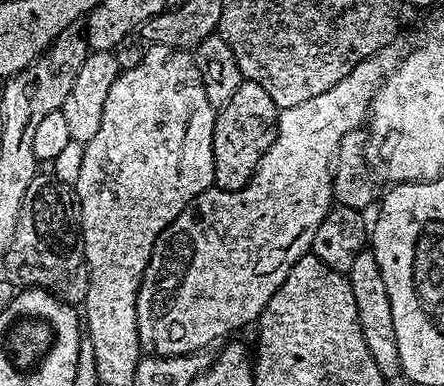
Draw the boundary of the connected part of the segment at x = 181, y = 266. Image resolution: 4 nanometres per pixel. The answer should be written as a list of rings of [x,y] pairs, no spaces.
[[[395,46],[381,49],[377,54],[365,58],[365,62],[353,66],[351,73],[345,78],[341,78],[341,82],[337,82],[337,86],[331,87],[330,90],[325,90],[325,94],[317,94],[317,98],[309,98],[309,102],[301,102],[297,106],[289,106],[282,109],[279,113],[279,125],[277,126],[277,134],[273,138],[273,146],[269,146],[269,150],[265,150],[257,170],[251,175],[251,181],[236,192],[226,192],[212,186],[206,192],[200,194],[189,206],[185,206],[185,210],[181,210],[181,214],[177,214],[177,218],[173,218],[173,222],[161,233],[153,246],[153,254],[149,258],[149,266],[145,266],[145,274],[141,278],[141,286],[137,294],[137,330],[139,331],[139,346],[144,353],[153,356],[190,356],[199,354],[204,351],[202,348],[209,347],[214,340],[220,339],[219,341],[222,341],[227,338],[222,338],[222,336],[227,336],[230,332],[235,332],[238,328],[245,327],[246,324],[254,325],[258,321],[259,315],[263,313],[265,306],[269,302],[269,298],[273,298],[273,294],[279,289],[281,282],[285,282],[289,270],[293,270],[293,266],[302,256],[311,252],[313,234],[317,234],[317,226],[321,226],[321,222],[333,207],[331,177],[339,147],[350,132],[360,131],[366,125],[375,91],[382,86],[383,81],[391,75],[391,71],[399,64],[401,52],[398,52],[397,49],[398,47]]]

